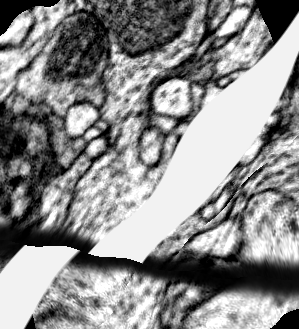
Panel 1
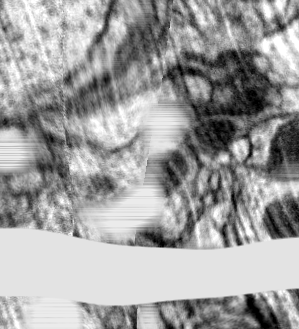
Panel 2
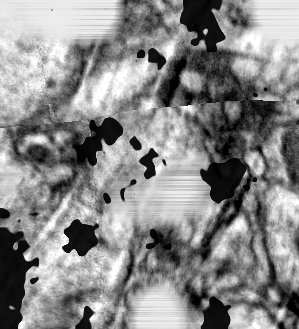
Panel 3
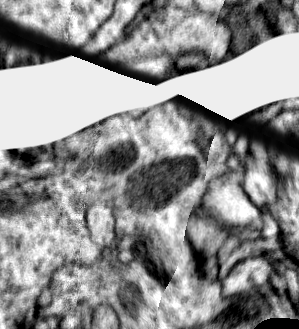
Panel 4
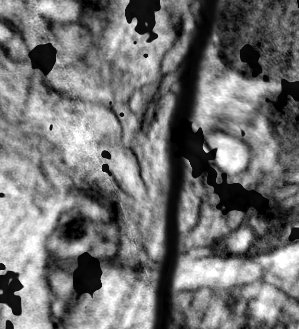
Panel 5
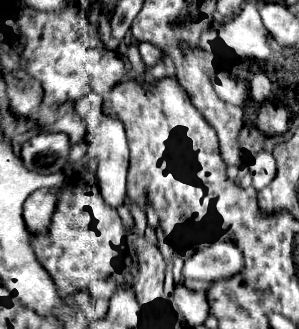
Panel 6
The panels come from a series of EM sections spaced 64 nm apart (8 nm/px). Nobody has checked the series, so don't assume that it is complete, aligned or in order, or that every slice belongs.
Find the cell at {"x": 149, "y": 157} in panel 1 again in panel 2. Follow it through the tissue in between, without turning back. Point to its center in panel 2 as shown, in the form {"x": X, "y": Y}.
{"x": 202, "y": 185}

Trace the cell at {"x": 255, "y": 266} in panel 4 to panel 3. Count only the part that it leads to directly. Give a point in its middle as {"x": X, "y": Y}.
{"x": 252, "y": 325}

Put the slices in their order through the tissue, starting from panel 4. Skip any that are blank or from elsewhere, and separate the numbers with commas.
4, 2, 3, 5, 1, 6

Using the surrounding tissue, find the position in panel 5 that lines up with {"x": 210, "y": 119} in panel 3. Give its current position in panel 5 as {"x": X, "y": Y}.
{"x": 210, "y": 218}

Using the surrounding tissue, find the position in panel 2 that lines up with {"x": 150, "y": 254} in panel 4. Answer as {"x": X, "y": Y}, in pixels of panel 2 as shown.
{"x": 150, "y": 234}

